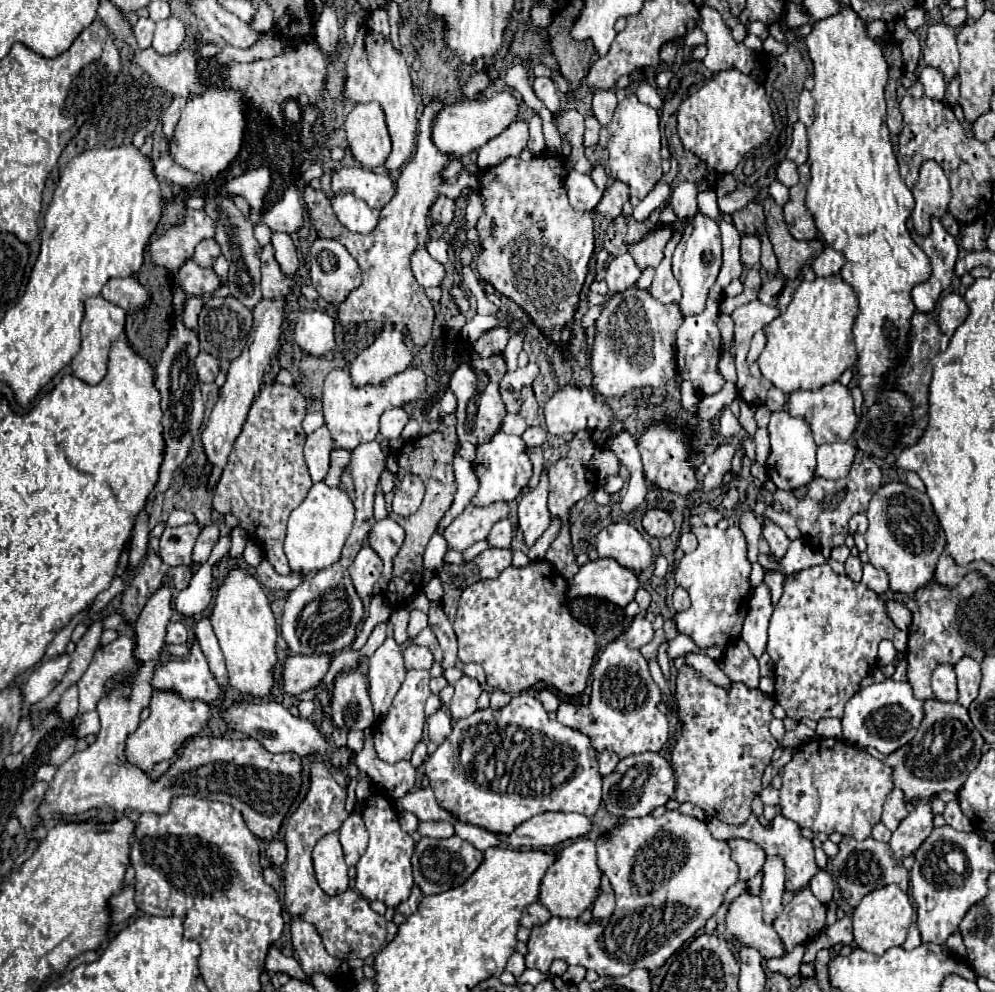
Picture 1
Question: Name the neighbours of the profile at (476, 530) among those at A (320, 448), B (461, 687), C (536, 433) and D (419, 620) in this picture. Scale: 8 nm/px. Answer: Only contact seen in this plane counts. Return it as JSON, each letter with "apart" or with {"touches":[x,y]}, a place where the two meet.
{"A":"apart","B":"apart","C":"apart","D":"apart"}

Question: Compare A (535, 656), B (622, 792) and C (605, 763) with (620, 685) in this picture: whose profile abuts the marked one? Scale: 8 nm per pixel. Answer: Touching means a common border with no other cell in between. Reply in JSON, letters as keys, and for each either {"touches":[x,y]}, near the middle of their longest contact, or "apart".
{"A":{"touches":[593,664]},"B":{"touches":[640,753]},"C":{"touches":[610,751]}}

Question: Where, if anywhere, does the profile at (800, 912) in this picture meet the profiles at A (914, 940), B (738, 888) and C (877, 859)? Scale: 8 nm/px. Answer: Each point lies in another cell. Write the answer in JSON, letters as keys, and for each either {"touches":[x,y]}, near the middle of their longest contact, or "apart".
{"A":"apart","B":"apart","C":"apart"}

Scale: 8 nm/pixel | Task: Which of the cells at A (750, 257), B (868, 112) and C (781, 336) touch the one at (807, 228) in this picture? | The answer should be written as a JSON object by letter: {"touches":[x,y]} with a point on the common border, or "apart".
{"A":"apart","B":{"touches":[805,201]},"C":"apart"}

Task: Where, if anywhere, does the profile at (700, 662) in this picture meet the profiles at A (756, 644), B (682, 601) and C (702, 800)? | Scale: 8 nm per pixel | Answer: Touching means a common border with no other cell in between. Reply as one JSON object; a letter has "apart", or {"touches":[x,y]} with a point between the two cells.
{"A":"apart","B":"apart","C":{"touches":[709,679]}}

